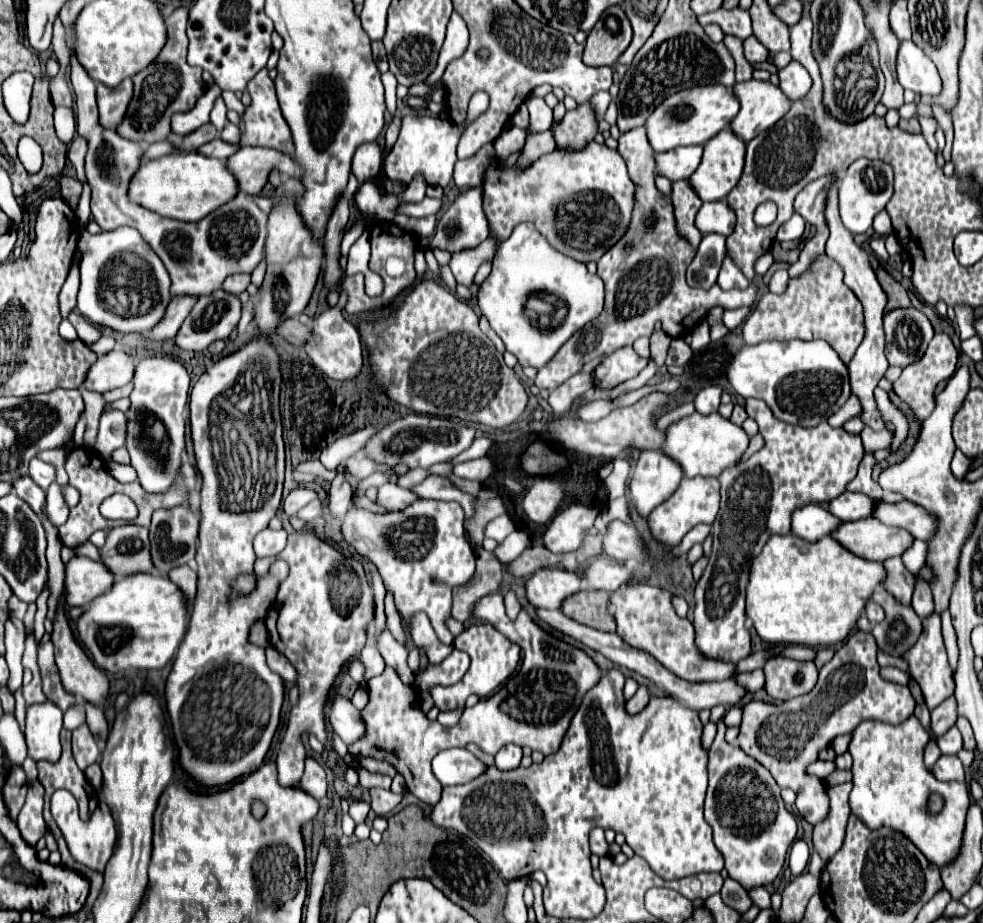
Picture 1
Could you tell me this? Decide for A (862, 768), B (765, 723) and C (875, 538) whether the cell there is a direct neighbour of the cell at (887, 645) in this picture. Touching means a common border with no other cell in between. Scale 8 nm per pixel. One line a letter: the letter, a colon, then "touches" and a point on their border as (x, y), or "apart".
A: apart
B: touches (874, 638)
C: apart

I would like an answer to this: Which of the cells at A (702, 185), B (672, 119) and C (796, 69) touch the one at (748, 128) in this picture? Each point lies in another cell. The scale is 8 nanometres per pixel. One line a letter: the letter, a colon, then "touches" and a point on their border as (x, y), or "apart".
A: touches (736, 135)
B: touches (738, 104)
C: touches (784, 94)

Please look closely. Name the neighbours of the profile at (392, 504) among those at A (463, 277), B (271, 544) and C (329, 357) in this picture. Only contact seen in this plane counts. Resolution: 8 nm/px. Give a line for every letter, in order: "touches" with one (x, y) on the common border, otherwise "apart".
A: apart
B: apart
C: apart

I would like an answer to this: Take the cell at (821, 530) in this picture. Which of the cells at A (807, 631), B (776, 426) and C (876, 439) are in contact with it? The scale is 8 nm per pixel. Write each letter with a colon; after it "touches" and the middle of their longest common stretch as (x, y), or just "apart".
A: touches (809, 540)
B: touches (800, 507)
C: apart

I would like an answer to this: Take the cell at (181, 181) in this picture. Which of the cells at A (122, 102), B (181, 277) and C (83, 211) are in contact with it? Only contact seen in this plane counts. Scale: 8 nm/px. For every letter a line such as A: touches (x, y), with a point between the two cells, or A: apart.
A: apart
B: touches (165, 216)
C: apart

